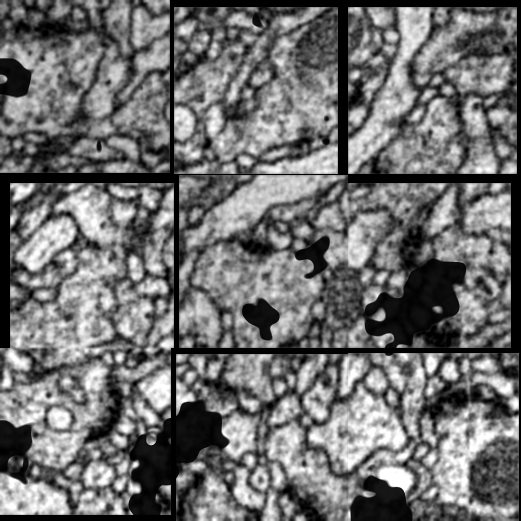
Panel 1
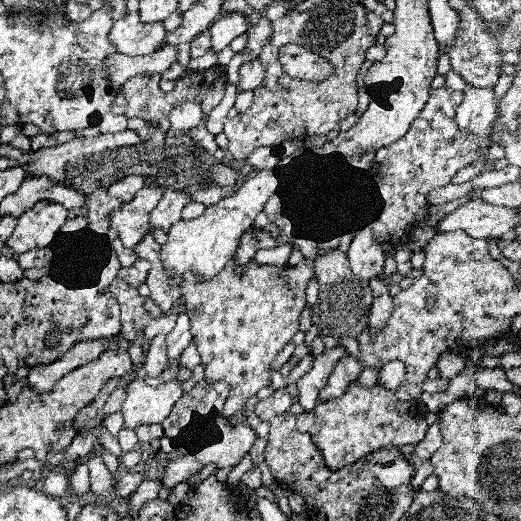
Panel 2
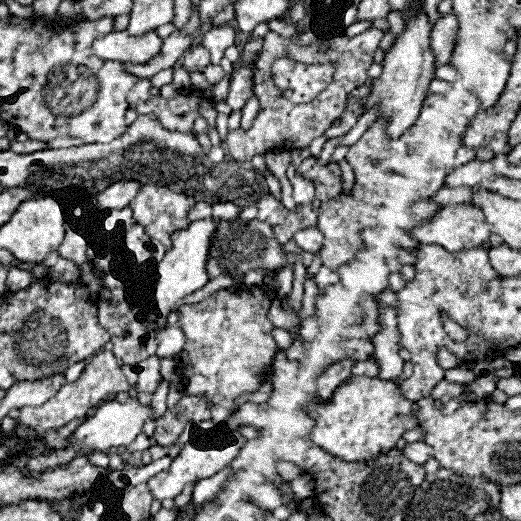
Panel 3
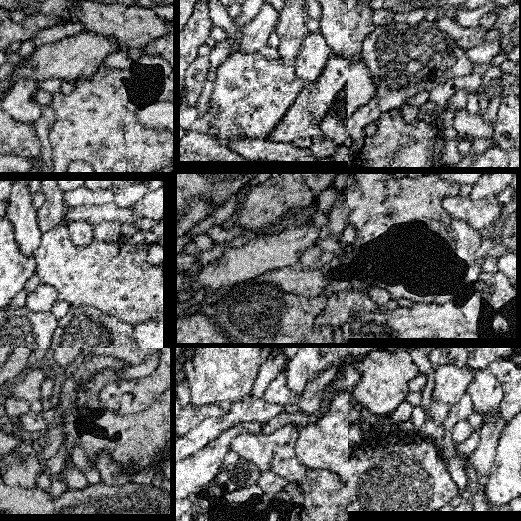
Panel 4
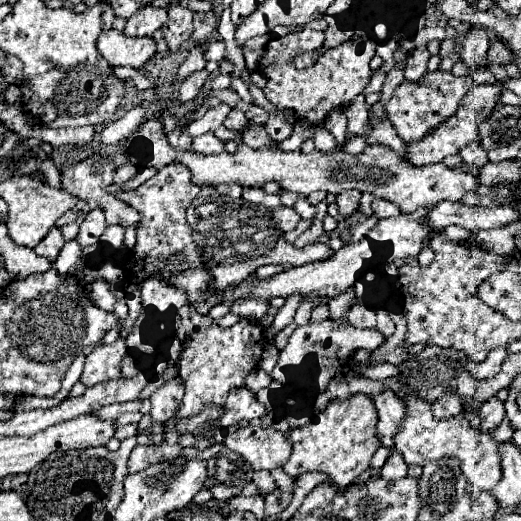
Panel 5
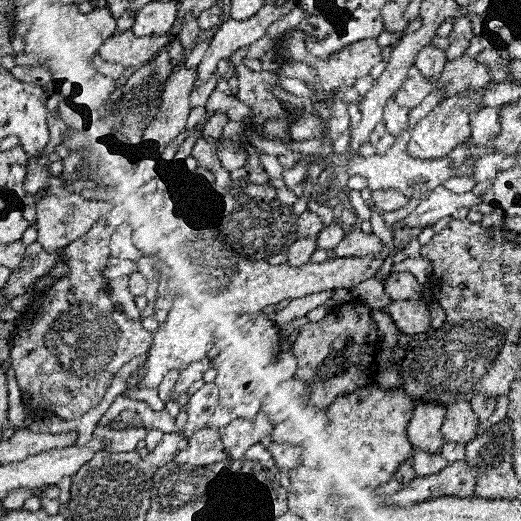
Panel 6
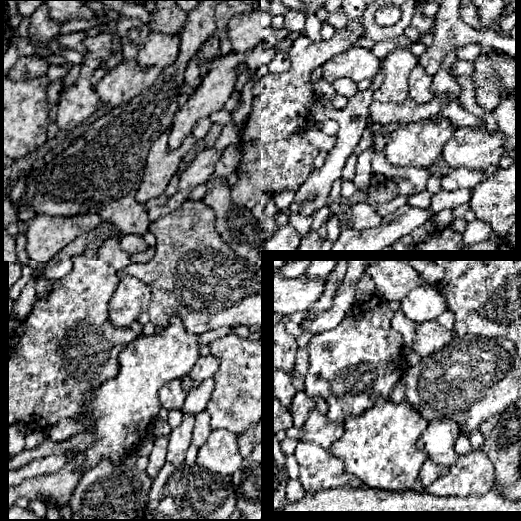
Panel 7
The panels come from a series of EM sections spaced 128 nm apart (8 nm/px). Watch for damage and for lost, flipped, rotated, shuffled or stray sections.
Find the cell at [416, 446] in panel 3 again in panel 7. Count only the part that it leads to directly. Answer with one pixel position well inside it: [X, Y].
[430, 472]

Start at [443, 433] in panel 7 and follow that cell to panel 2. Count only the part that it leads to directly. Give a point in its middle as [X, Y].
[382, 309]

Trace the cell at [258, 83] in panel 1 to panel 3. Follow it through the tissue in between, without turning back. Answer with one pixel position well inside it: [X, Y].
[242, 86]

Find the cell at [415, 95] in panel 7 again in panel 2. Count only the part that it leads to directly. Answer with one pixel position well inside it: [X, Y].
[445, 20]

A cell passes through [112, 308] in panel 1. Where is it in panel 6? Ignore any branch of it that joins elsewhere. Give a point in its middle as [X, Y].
[66, 350]

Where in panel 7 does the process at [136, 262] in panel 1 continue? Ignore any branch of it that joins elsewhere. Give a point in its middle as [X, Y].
[132, 244]

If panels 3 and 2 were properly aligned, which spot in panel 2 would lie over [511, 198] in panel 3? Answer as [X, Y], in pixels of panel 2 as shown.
[510, 198]

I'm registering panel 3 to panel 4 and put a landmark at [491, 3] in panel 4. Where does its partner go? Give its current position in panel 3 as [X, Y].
[305, 194]

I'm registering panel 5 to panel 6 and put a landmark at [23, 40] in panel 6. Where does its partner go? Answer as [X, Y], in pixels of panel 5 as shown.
[2, 23]

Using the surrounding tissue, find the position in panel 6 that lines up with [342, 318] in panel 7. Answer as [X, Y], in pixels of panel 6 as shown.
[323, 308]

